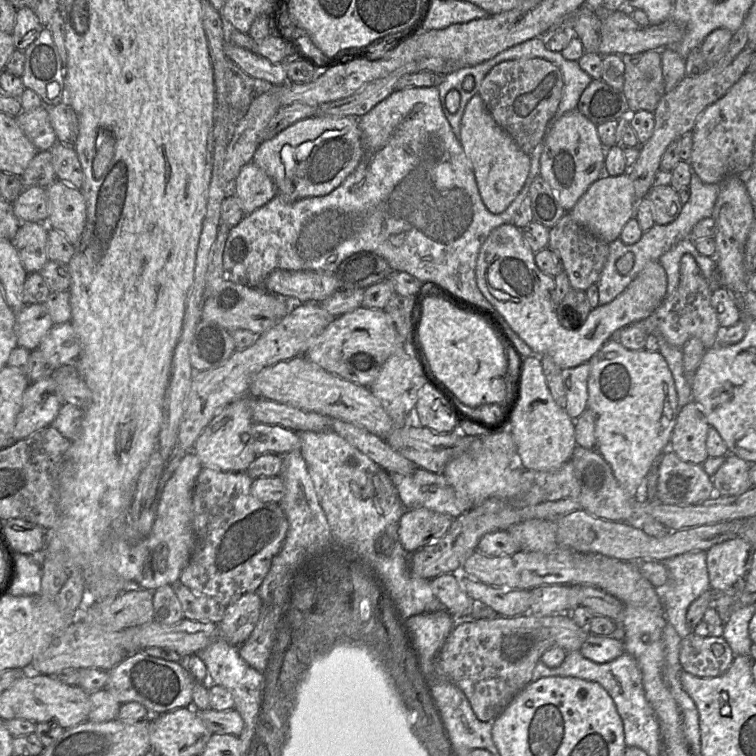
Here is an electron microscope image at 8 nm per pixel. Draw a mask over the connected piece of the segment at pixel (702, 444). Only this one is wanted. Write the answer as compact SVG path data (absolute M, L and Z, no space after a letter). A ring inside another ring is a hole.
M694 401L678 411L670 439L670 450L681 460L702 465L708 458L706 439L709 424L704 413Z

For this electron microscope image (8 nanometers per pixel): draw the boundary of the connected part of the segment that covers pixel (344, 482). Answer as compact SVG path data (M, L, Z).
M335 432L298 433L301 440L300 451L306 461L321 507L327 516L335 547L353 551L374 571L401 618L429 612L448 612L434 595L430 579L415 577L409 569L410 552L403 547L398 536L399 521L408 509L402 503L389 473Z

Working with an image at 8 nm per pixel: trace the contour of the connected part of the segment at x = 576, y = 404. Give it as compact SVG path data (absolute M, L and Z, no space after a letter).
M589 362L574 368L562 369L562 380L566 395L565 410L573 420L578 419L587 409L589 373Z

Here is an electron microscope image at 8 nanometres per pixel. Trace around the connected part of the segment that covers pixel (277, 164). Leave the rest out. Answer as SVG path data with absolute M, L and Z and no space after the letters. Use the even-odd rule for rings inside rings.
M312 116L288 126L257 148L252 162L274 182L278 197L296 201L324 196L340 186L364 158L358 119Z

